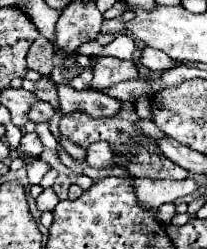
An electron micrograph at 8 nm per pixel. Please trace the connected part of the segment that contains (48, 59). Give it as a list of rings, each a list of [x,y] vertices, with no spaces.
[[[39,36],[27,52],[27,68],[39,72],[41,76],[49,76],[53,70],[53,52],[53,44],[47,42],[47,38]]]

